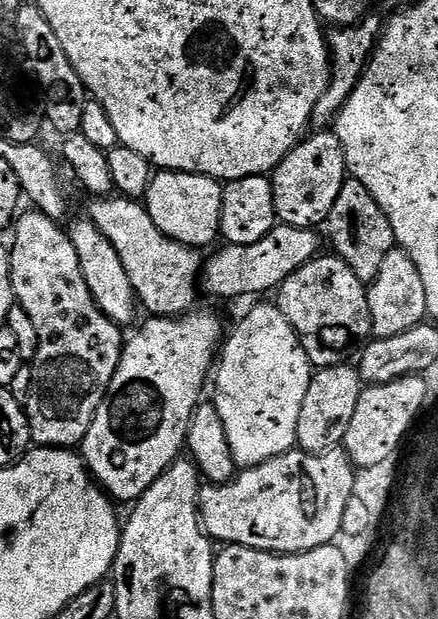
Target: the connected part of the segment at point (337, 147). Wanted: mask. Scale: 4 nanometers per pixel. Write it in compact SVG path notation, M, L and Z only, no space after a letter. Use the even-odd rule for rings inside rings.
M312 132L291 148L270 178L278 224L318 230L319 224L322 226L329 219L341 187L349 180L345 151L334 132Z

